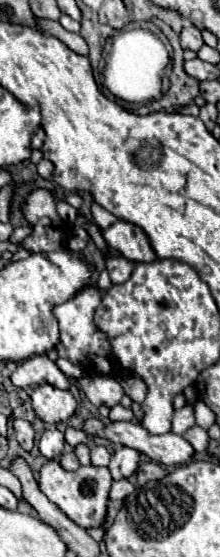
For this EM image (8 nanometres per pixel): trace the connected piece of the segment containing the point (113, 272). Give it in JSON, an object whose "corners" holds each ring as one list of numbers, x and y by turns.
{"corners":[[111,256,111,258,107,258,107,270,109,270,111,282,121,284,121,282,129,280,129,276,133,272,133,264,129,260,125,260,123,256]]}

